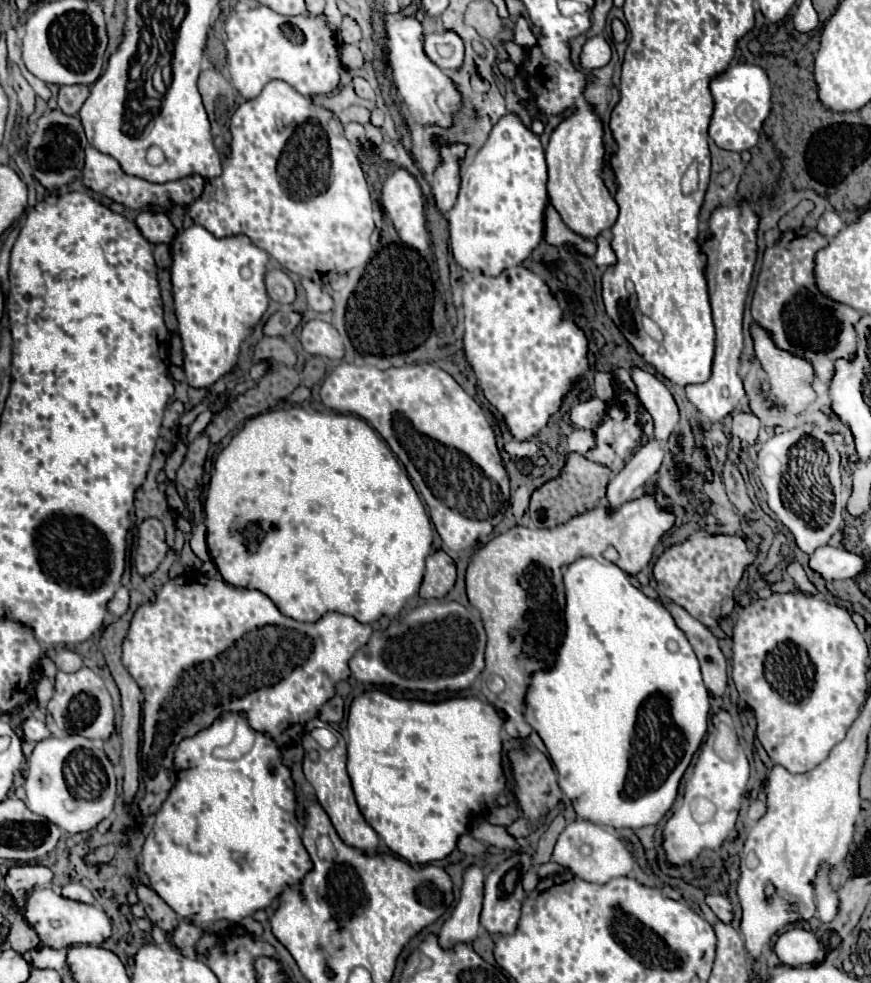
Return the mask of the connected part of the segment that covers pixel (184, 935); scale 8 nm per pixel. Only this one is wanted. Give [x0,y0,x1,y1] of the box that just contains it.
[172,921,202,957]

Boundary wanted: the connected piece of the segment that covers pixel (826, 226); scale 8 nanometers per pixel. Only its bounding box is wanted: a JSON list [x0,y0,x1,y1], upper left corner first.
[818,211,844,239]

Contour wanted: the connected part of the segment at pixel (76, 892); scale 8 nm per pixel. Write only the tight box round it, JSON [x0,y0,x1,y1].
[62,883,94,903]

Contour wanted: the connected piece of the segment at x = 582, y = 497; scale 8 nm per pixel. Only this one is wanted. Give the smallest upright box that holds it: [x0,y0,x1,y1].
[530,453,612,527]

